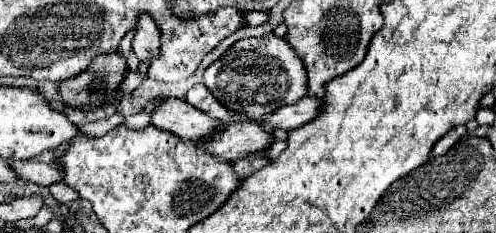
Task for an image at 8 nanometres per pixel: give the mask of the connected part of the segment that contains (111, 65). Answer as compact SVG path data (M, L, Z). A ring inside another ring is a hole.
M106 53L96 57L92 65L74 79L60 81L56 91L66 107L84 107L90 103L92 91L114 93L128 73L128 63L122 53Z

